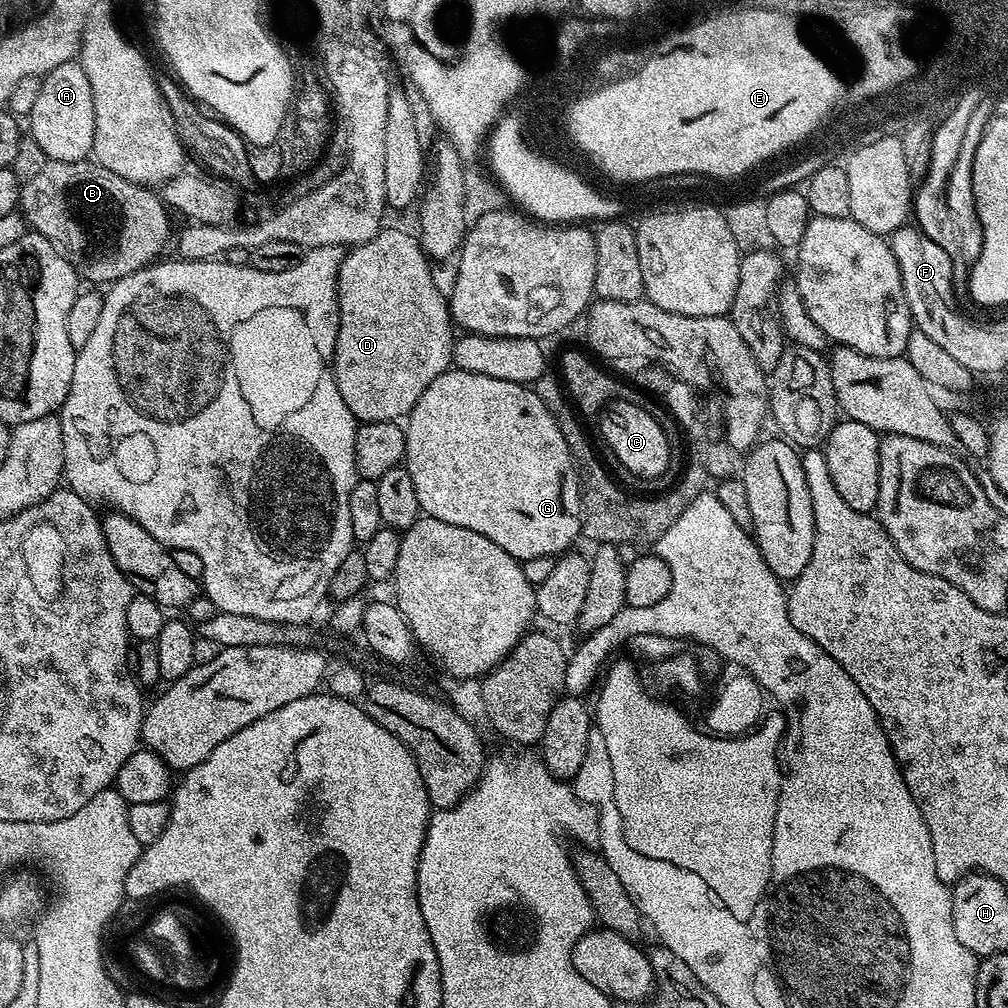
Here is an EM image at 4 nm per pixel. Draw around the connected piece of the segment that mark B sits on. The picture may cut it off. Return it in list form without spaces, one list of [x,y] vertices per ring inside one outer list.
[[[91,159],[78,162],[49,160],[35,178],[30,178],[21,187],[19,211],[31,231],[60,249],[60,253],[71,262],[77,277],[84,279],[85,276],[96,286],[111,285],[132,272],[148,267],[161,255],[159,252],[168,240],[170,212],[161,197],[151,187],[130,182]]]

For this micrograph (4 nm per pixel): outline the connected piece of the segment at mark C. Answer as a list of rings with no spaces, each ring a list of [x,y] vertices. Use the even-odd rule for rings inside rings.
[[[611,400],[598,413],[600,419],[600,436],[612,456],[632,476],[641,476],[652,480],[664,471],[669,471],[672,462],[672,451],[664,433],[663,423],[653,413],[642,406],[625,400]]]

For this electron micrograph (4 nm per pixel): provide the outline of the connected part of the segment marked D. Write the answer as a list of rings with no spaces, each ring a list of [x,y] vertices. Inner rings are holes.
[[[381,227],[380,233],[374,238],[370,238],[365,244],[355,245],[349,251],[345,255],[344,261],[340,263],[340,273],[336,279],[336,297],[340,307],[340,329],[336,335],[336,353],[332,356],[332,373],[336,375],[336,385],[338,386],[338,394],[342,394],[342,402],[346,402],[346,406],[350,406],[350,414],[354,414],[357,421],[361,423],[399,421],[401,418],[407,417],[418,402],[418,398],[422,398],[426,386],[430,386],[430,382],[434,382],[434,378],[449,371],[452,364],[454,321],[452,312],[448,308],[448,297],[441,294],[438,286],[435,285],[434,268],[430,263],[430,257],[424,253],[424,247],[420,245],[419,239],[413,233],[411,236],[410,233],[403,232],[400,228],[388,227]]]

